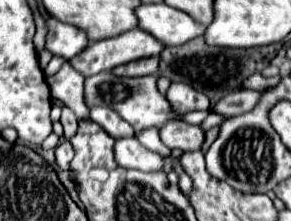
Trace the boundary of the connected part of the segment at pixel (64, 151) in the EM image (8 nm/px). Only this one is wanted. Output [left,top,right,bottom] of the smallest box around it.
[56,141,74,171]

